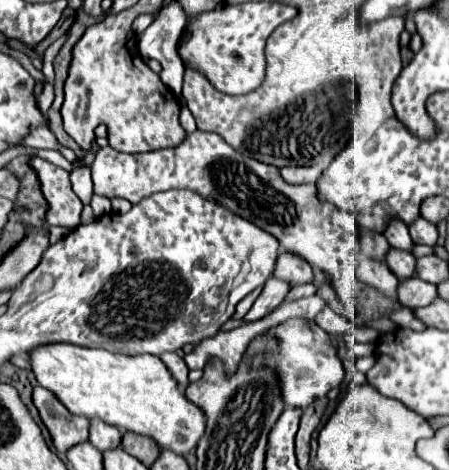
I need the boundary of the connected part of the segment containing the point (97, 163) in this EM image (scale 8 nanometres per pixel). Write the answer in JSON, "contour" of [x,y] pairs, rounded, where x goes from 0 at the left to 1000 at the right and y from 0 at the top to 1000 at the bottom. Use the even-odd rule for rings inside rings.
{"contour":[[[430,279],[394,313],[350,317],[332,326],[269,326],[252,313],[229,313],[203,351],[212,411],[238,423],[269,419],[292,432],[314,432],[323,419],[372,406],[372,402],[421,402],[448,419],[497,436],[523,457],[568,474],[586,491],[621,509],[626,530],[657,538],[710,568],[737,589],[742,615],[759,645],[791,662],[791,691],[813,691],[822,679],[844,679],[849,666],[893,653],[844,628],[844,619],[813,611],[795,598],[795,536],[802,532],[800,487],[786,453],[764,453],[742,436],[715,432],[702,419],[702,398],[684,394],[639,394],[621,360],[568,343],[497,300],[483,283]]]}

